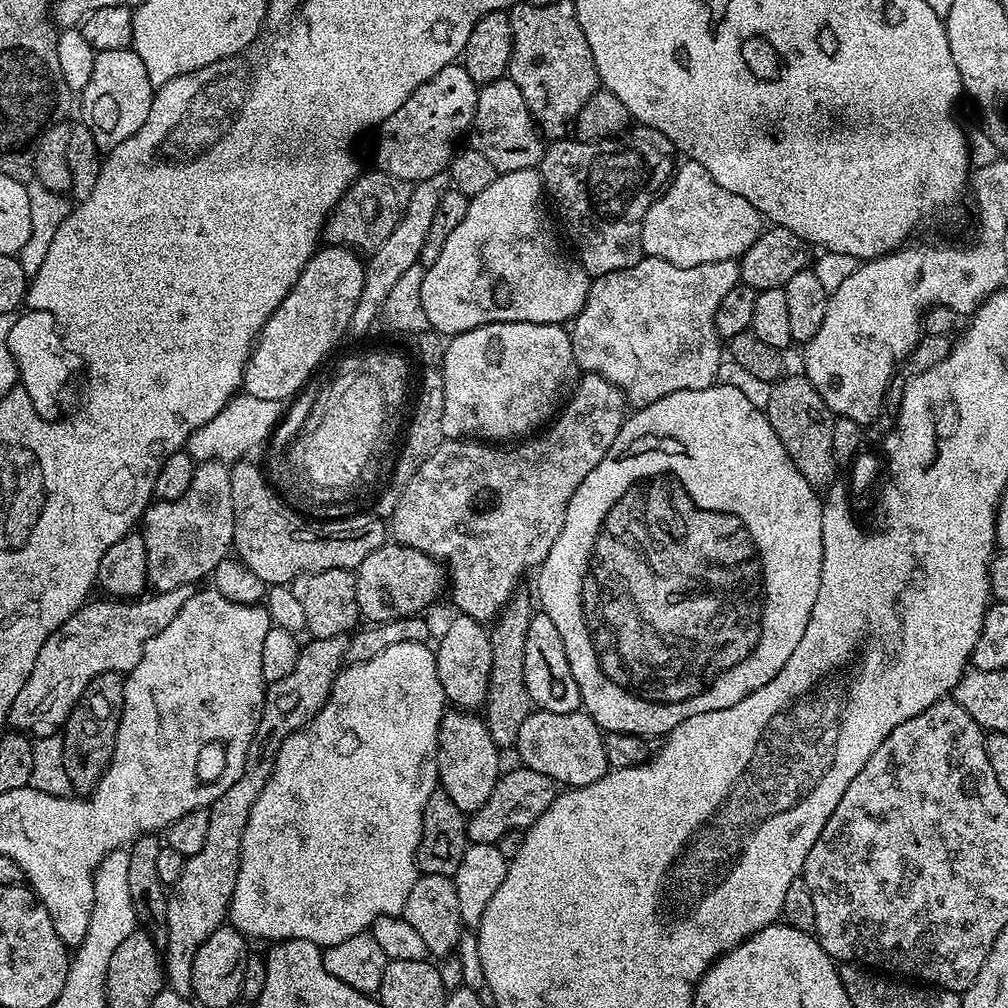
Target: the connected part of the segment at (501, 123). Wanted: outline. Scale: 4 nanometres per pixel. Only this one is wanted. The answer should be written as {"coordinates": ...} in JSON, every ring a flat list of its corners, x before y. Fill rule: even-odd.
{"coordinates":[[510,78,479,85,471,136,470,146,478,150,478,154,483,154,496,167,497,173,539,169,544,157,545,137,532,120,526,101,522,98,522,90,518,90]]}

